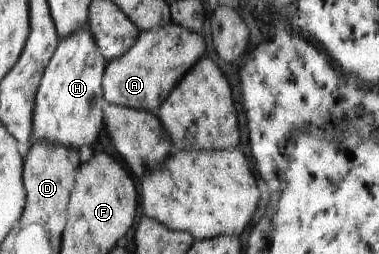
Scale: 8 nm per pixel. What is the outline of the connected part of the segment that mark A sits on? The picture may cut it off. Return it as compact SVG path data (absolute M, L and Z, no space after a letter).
M173 22L159 28L140 31L135 44L127 52L106 64L102 76L102 91L106 104L156 114L160 104L179 84L183 76L203 58L207 44L199 34Z

